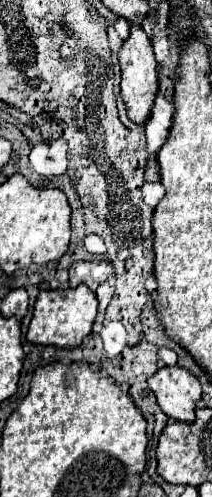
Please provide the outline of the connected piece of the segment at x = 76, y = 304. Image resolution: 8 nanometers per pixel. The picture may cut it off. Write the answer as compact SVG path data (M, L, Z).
M78 285L76 289L58 289L58 291L42 291L34 305L34 315L28 327L26 339L34 345L54 345L60 349L78 347L84 337L92 331L96 319L96 293L90 291L86 285Z

